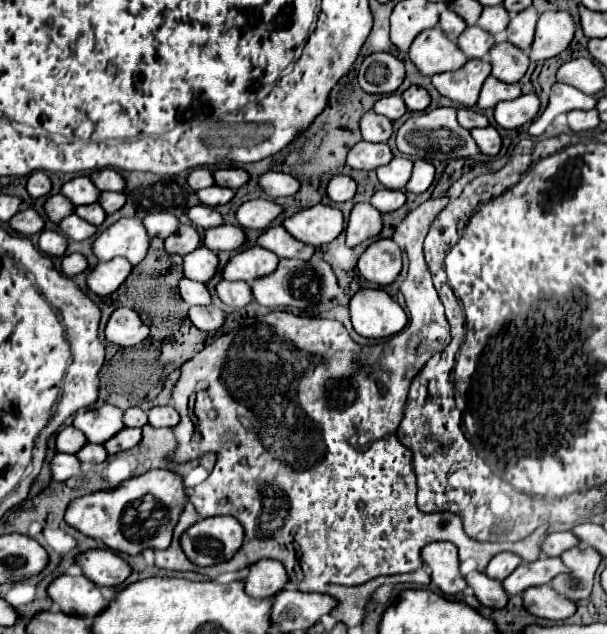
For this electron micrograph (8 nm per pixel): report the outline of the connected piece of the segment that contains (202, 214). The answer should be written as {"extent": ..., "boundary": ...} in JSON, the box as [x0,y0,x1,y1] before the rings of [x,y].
{"extent":[188,204,224,230],"boundary":[[[200,204],[200,206],[190,208],[188,216],[190,216],[190,220],[192,220],[198,228],[202,228],[202,230],[208,230],[208,228],[214,228],[214,226],[224,224],[222,216],[220,216],[214,208],[210,208],[210,206],[206,206],[206,204]]]}

